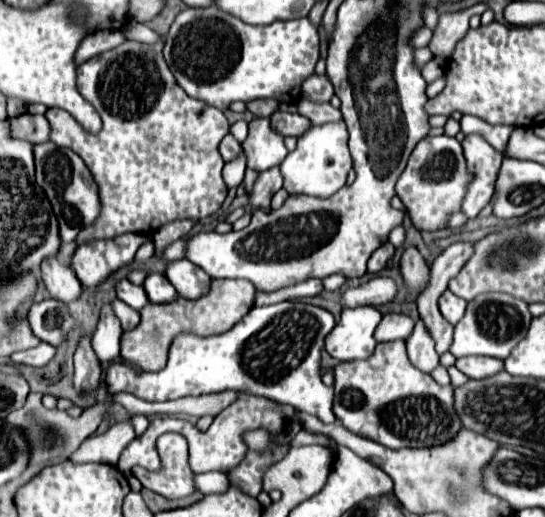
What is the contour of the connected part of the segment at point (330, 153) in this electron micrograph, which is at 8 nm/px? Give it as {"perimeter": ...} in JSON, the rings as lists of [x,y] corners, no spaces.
{"perimeter":[[[328,122],[322,126],[312,126],[304,136],[298,138],[294,152],[286,156],[280,164],[284,176],[284,190],[288,194],[310,194],[318,198],[328,198],[346,184],[346,176],[352,168],[352,158],[348,152],[348,128],[340,122]]]}

